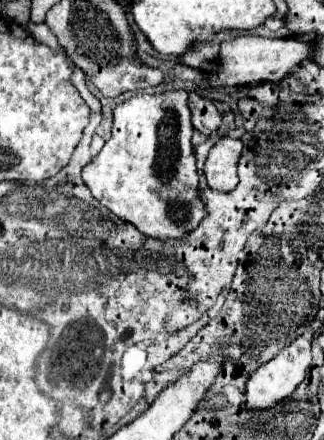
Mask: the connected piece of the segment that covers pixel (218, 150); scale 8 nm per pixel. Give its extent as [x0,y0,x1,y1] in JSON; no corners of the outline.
[206,137,244,191]

